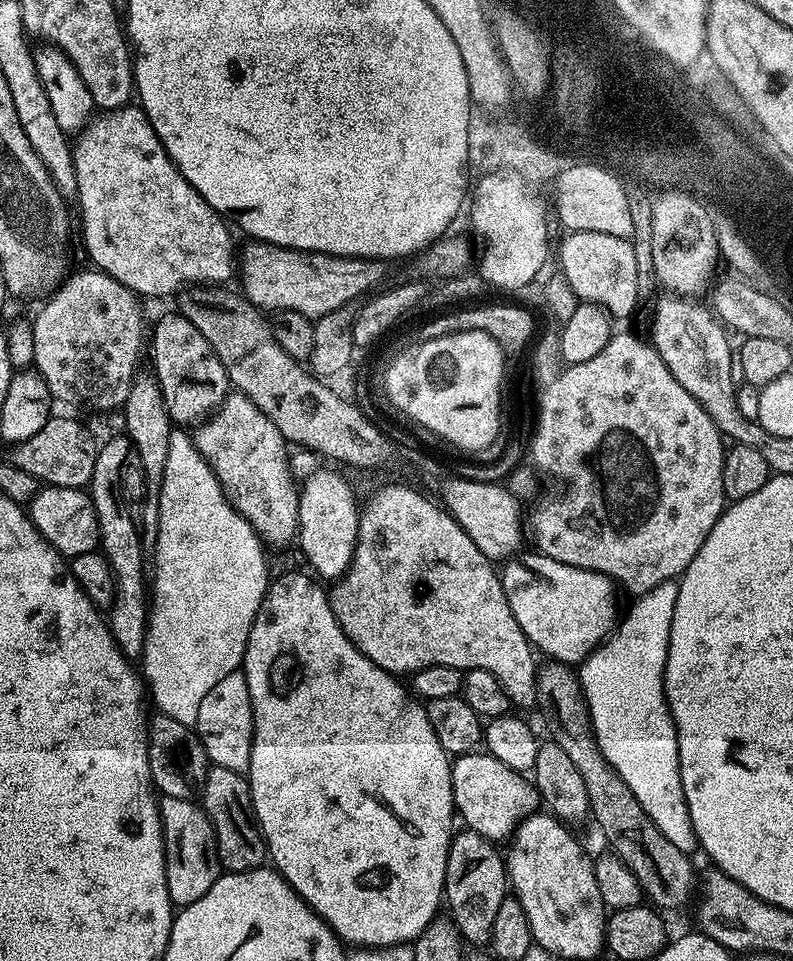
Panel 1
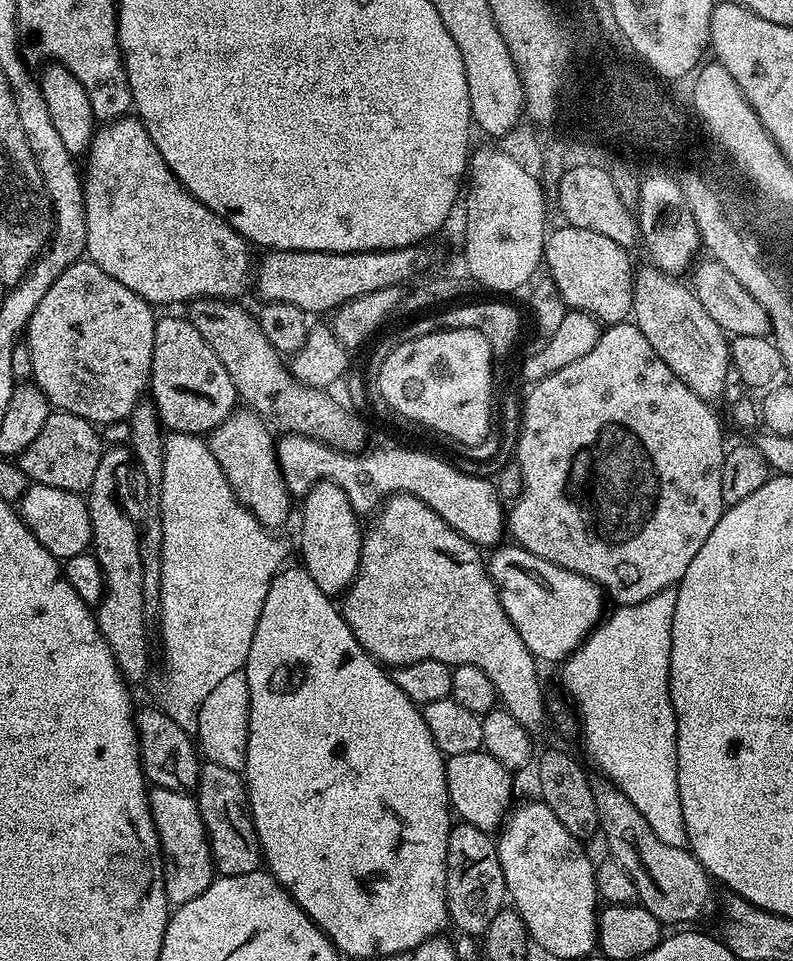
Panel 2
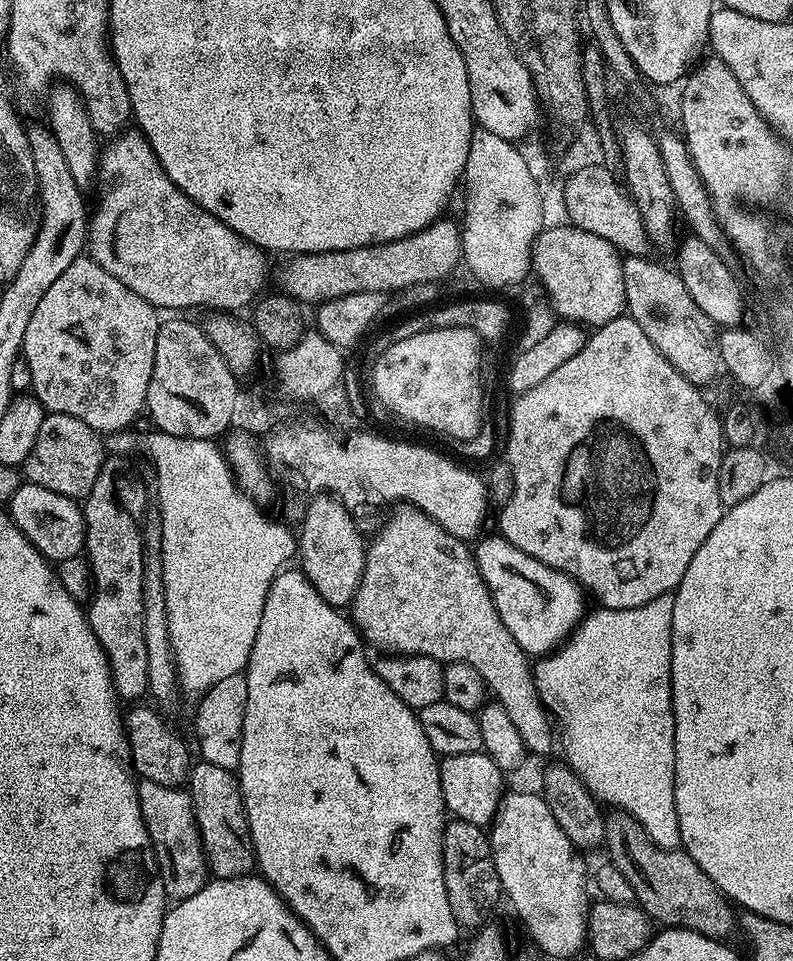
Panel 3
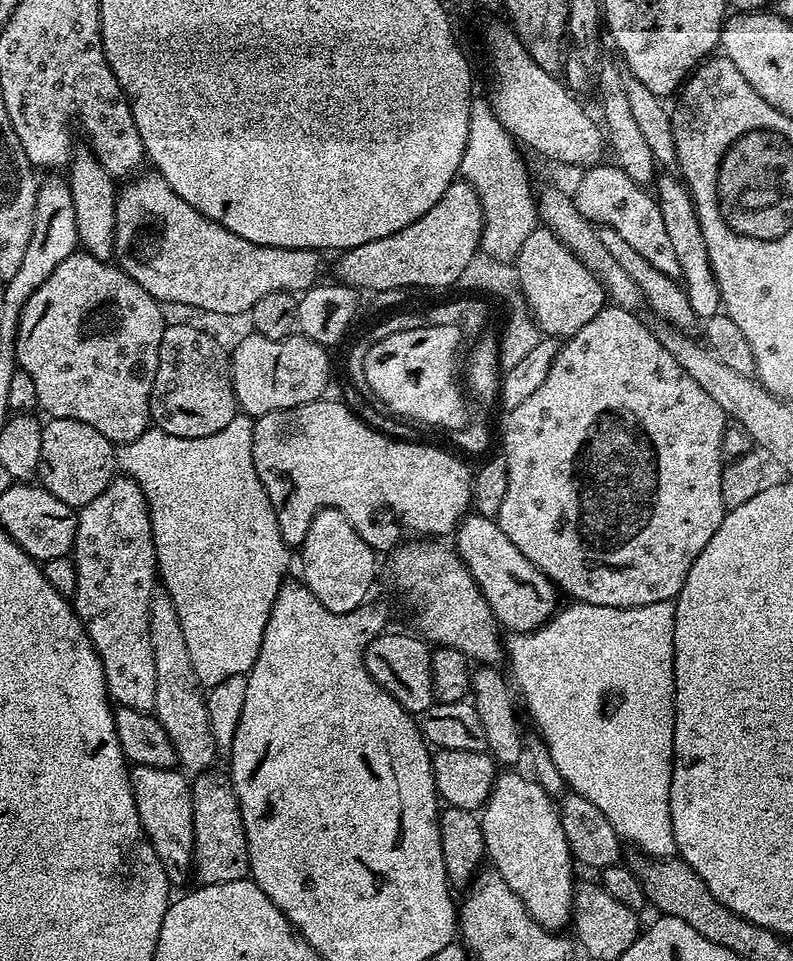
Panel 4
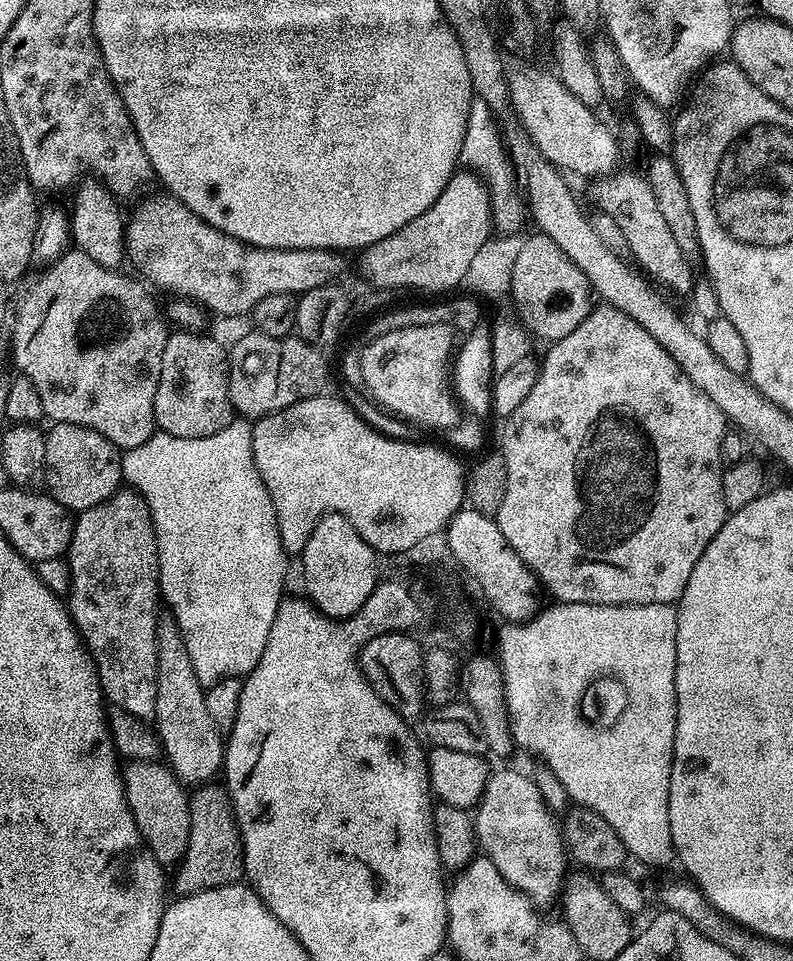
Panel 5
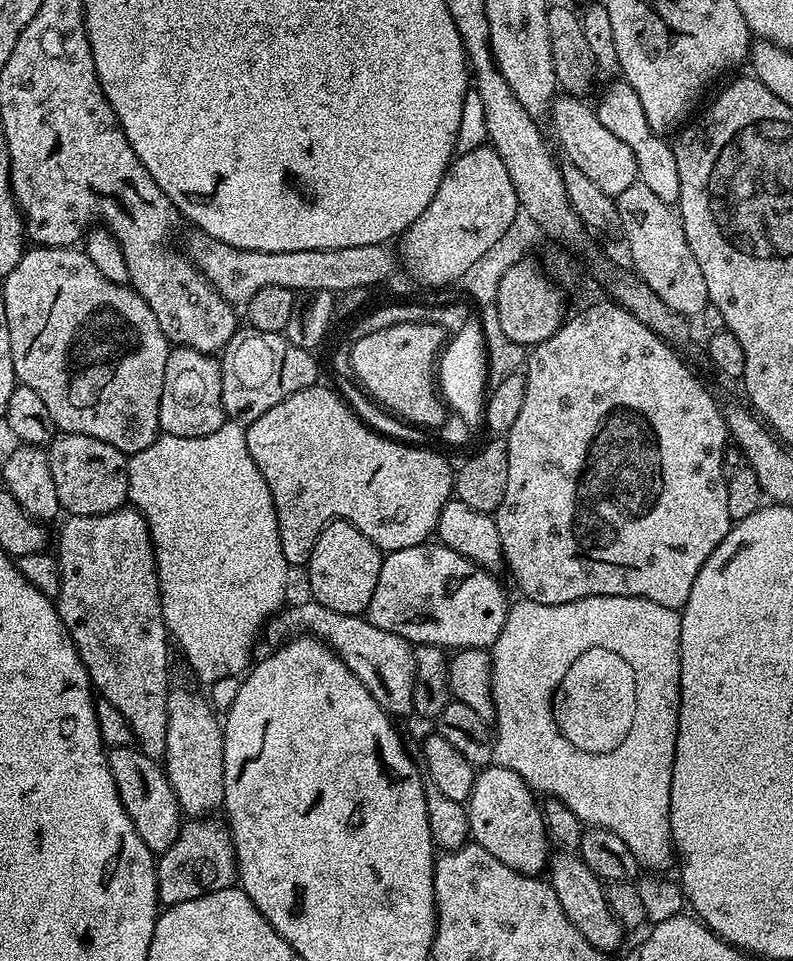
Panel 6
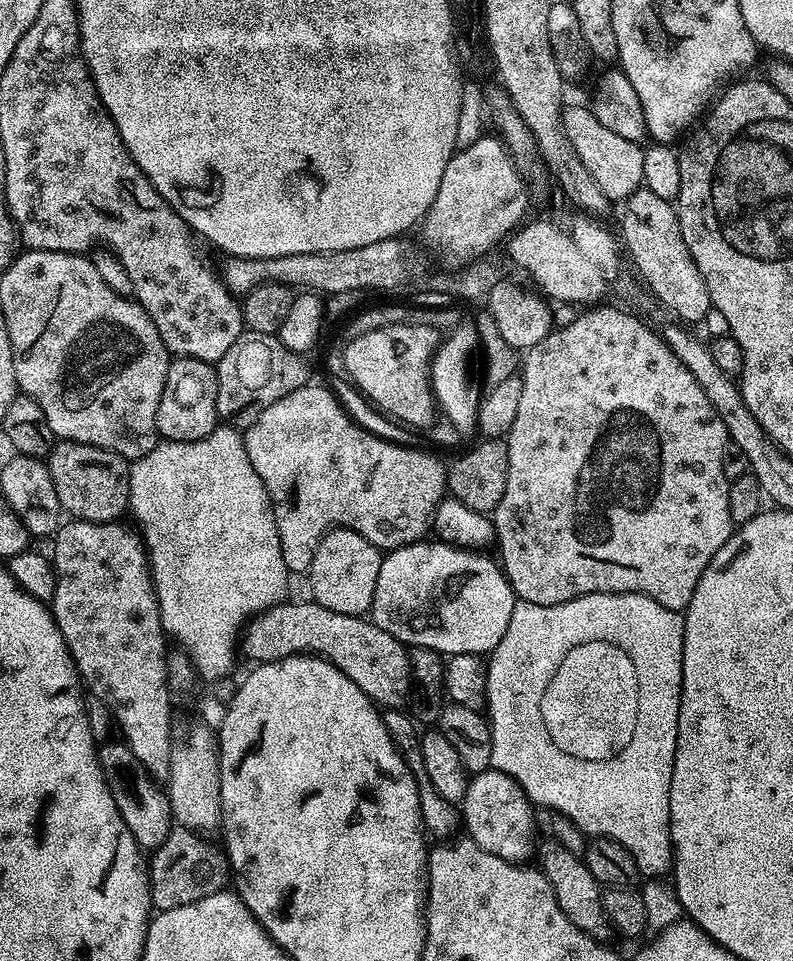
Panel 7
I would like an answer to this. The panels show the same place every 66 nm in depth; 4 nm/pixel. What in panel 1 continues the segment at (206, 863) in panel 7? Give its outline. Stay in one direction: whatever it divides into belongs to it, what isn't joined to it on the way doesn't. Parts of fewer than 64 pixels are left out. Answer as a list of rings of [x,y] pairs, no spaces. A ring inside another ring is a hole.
[[[215,766],[209,767],[208,777],[204,783],[202,793],[202,807],[214,826],[218,858],[220,859],[220,867],[224,872],[249,872],[261,867],[268,860],[268,845],[264,842],[264,835],[256,817],[254,802],[252,801],[252,791],[248,785],[248,778],[245,773]]]

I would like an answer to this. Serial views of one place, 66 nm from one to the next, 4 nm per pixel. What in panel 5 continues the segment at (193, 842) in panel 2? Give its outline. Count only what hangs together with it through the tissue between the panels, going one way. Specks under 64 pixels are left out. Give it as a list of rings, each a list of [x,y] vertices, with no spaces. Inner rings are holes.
[[[156,758],[127,761],[122,768],[124,793],[126,802],[130,806],[130,814],[134,814],[134,822],[140,831],[141,841],[152,851],[161,866],[175,866],[186,854],[186,846],[190,842],[190,796],[189,793],[184,793],[185,785],[167,763],[160,761],[159,764],[158,761]]]

